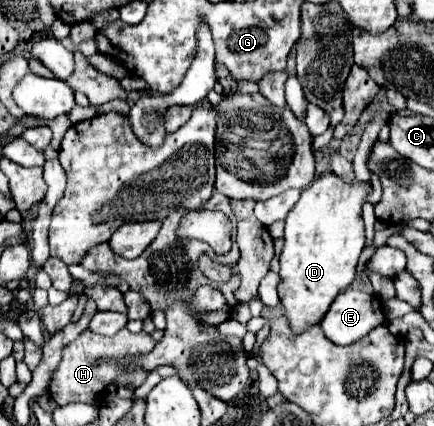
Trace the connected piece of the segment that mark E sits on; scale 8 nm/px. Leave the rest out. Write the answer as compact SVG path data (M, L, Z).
M346 288L334 298L320 326L330 342L336 346L348 346L384 322L386 318L382 314L382 302L378 296L370 296L356 288Z

